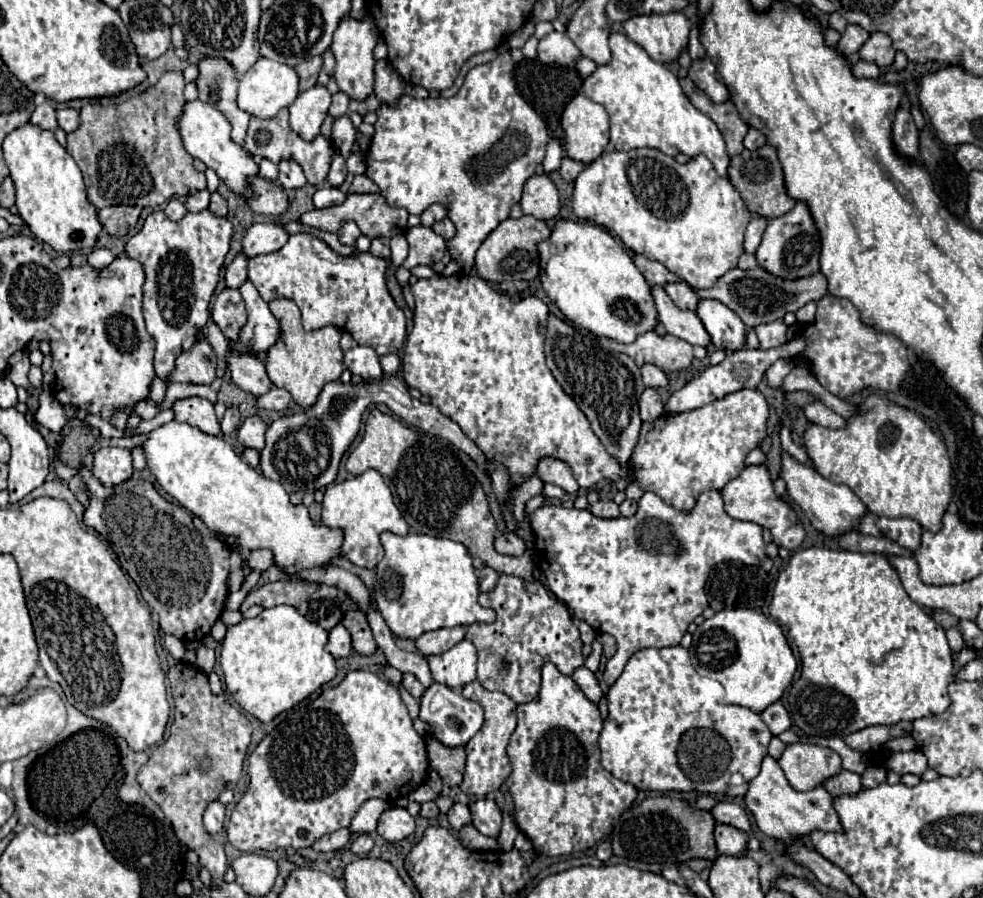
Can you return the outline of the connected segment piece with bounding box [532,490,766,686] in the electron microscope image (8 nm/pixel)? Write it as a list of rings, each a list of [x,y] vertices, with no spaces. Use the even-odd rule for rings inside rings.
[[[708,490],[708,492],[704,492],[704,494],[698,498],[696,508],[694,508],[692,512],[688,512],[688,514],[678,512],[678,510],[674,510],[672,506],[664,504],[664,502],[662,502],[656,494],[652,494],[652,492],[646,492],[646,494],[638,500],[638,510],[636,510],[636,514],[630,516],[630,518],[620,516],[620,518],[606,520],[606,518],[596,518],[590,510],[576,510],[576,508],[570,508],[570,510],[568,510],[568,508],[564,508],[564,506],[542,506],[542,508],[538,508],[538,510],[532,514],[532,530],[534,530],[534,536],[536,536],[536,562],[538,562],[538,566],[544,570],[546,580],[548,580],[548,586],[550,586],[550,590],[556,594],[556,598],[560,598],[562,602],[566,602],[566,606],[572,608],[574,616],[578,616],[580,620],[588,622],[588,624],[590,624],[594,630],[598,630],[598,632],[608,632],[608,634],[612,634],[612,636],[616,638],[616,642],[618,642],[618,650],[616,650],[616,654],[608,660],[606,670],[604,670],[604,682],[606,682],[608,686],[612,686],[612,682],[616,682],[616,678],[622,674],[622,670],[624,670],[628,658],[630,658],[636,650],[640,650],[640,648],[650,648],[650,646],[654,646],[654,648],[664,648],[664,646],[676,646],[676,644],[680,644],[682,636],[684,636],[686,630],[688,630],[688,624],[690,624],[698,614],[702,614],[704,608],[708,606],[708,598],[706,598],[704,586],[706,586],[708,572],[710,572],[710,568],[712,568],[714,564],[734,560],[734,562],[742,562],[742,564],[748,564],[748,566],[758,566],[758,564],[762,564],[762,560],[766,558],[766,552],[764,552],[764,550],[766,550],[766,544],[764,544],[764,540],[762,540],[762,528],[760,528],[758,524],[754,524],[754,522],[742,522],[742,520],[730,518],[730,516],[724,512],[724,500],[722,500],[722,494],[720,494],[718,490]]]

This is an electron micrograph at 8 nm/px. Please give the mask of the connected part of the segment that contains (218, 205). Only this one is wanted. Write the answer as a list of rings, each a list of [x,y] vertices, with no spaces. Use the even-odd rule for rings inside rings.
[[[214,192],[208,210],[210,210],[212,214],[216,214],[216,216],[226,216],[226,200],[224,200],[218,192]]]

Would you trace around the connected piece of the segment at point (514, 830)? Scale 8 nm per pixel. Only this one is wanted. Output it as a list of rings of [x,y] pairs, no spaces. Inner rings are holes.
[[[504,814],[504,824],[502,824],[502,830],[500,830],[500,836],[498,836],[500,848],[502,850],[512,850],[516,834],[518,834],[518,826],[514,824],[514,820],[508,814]]]

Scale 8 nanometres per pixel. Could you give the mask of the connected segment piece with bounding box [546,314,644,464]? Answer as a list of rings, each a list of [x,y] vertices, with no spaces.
[[[550,314],[546,332],[546,364],[552,376],[586,414],[594,434],[602,440],[606,450],[616,456],[620,464],[626,464],[632,456],[642,426],[638,416],[638,402],[640,394],[644,392],[640,368],[630,356],[604,350],[594,342],[596,340],[592,334],[582,334],[572,324],[566,324]]]

